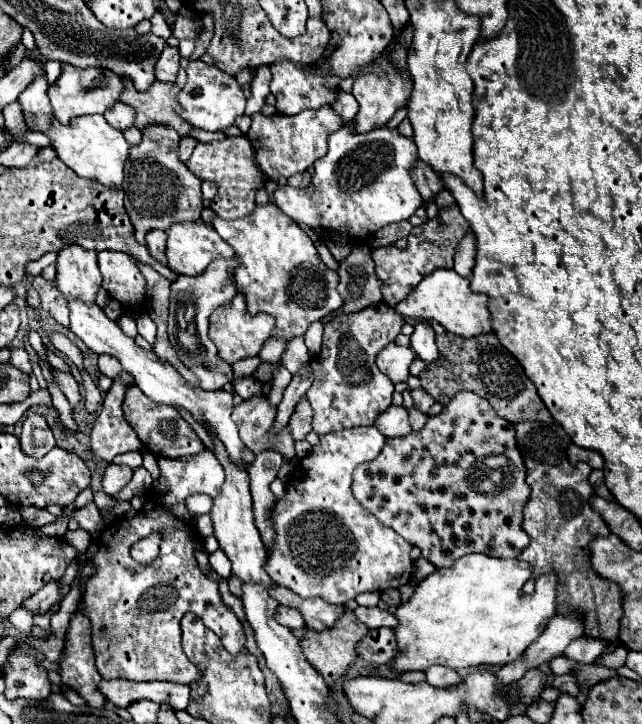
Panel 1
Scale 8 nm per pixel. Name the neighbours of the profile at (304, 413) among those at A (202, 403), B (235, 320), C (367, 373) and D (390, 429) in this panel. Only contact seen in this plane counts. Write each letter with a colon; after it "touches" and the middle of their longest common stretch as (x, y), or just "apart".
A: apart
B: apart
C: touches (312, 411)
D: apart

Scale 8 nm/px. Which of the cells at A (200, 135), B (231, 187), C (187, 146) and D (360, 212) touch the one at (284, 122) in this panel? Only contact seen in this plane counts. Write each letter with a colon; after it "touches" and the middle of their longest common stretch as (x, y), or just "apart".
A: apart
B: touches (254, 158)
C: apart
D: touches (327, 143)

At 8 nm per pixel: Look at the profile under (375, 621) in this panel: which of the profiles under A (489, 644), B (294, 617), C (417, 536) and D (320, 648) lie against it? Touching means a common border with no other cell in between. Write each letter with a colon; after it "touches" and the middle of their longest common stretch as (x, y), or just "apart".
A: touches (396, 620)
B: apart
C: apart
D: touches (360, 621)

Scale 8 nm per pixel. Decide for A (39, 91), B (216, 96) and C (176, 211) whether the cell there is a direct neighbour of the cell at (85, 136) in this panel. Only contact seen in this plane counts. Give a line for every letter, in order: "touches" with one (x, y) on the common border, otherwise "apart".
A: touches (50, 124)
B: apart
C: touches (123, 167)

